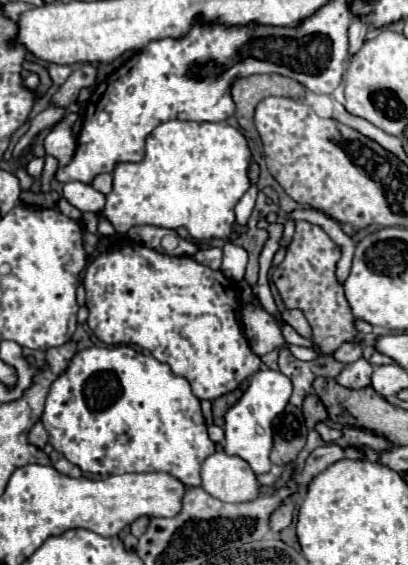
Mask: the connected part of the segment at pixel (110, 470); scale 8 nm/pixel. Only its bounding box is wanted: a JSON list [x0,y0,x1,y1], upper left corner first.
[41,346,215,486]

